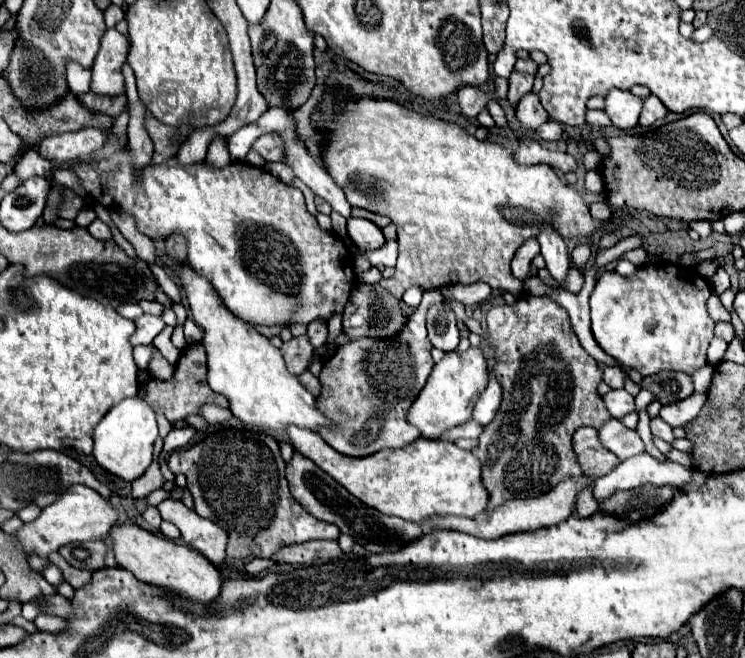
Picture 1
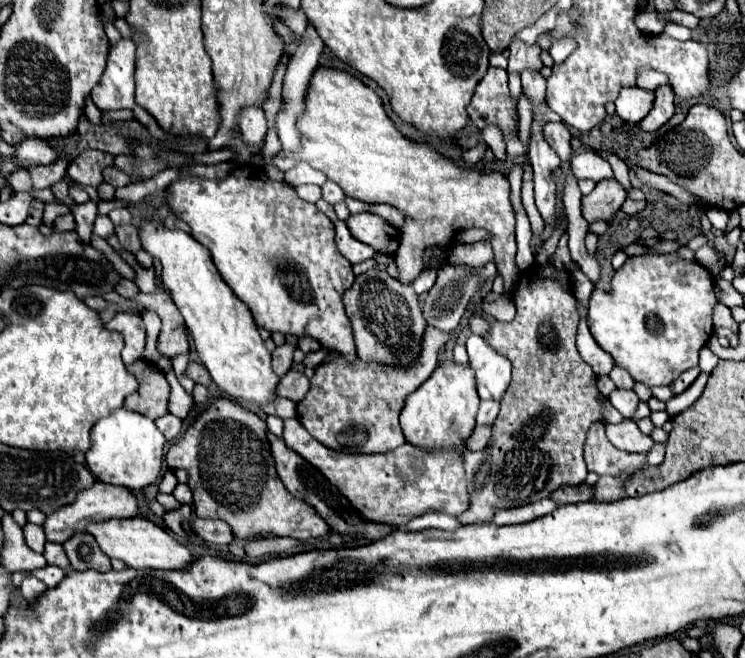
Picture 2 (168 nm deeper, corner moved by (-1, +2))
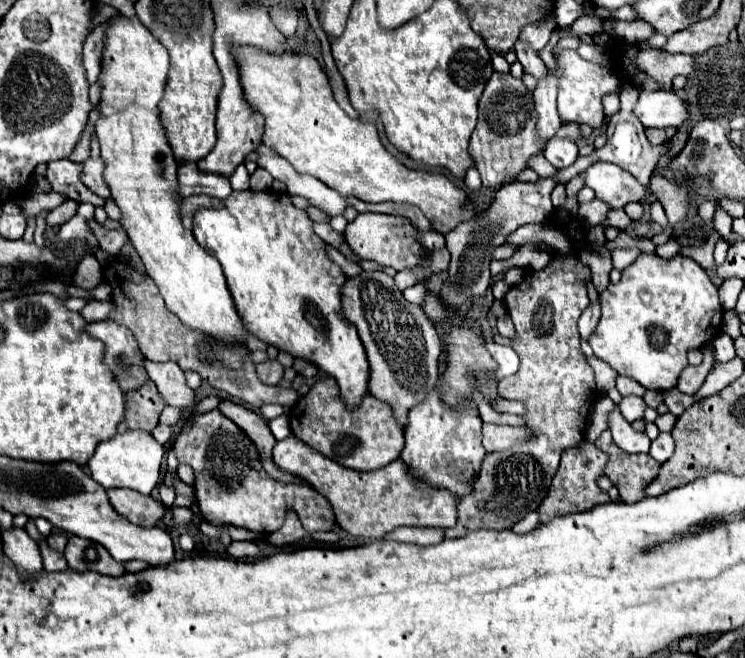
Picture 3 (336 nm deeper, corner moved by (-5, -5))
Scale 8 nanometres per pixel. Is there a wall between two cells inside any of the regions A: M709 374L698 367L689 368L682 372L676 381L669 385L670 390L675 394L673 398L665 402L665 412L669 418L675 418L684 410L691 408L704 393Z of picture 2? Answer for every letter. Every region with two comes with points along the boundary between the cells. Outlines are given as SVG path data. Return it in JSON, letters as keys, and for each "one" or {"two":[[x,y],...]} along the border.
{"A":{"two":[[700,371],[695,380],[685,390],[675,395]]}}

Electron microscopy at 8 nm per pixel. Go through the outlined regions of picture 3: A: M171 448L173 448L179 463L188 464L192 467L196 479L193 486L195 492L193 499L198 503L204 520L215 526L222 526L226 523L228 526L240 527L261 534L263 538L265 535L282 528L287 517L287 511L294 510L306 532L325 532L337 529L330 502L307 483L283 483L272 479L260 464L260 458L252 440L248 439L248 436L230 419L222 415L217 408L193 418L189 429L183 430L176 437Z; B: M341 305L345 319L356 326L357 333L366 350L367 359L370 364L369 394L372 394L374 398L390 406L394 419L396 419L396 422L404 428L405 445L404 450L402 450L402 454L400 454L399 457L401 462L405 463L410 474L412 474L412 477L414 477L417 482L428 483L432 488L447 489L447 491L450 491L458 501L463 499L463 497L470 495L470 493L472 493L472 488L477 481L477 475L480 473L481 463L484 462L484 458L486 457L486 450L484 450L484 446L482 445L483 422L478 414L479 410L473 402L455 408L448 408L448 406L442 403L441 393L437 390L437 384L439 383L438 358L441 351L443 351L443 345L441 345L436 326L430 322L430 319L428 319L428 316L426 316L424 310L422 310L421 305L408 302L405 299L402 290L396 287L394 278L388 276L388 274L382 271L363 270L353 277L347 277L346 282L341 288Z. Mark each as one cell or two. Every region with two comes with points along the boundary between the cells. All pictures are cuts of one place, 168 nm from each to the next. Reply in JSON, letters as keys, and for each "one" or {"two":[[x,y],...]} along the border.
{"A":"one","B":{"two":[[436,388],[408,412],[404,428]]}}

